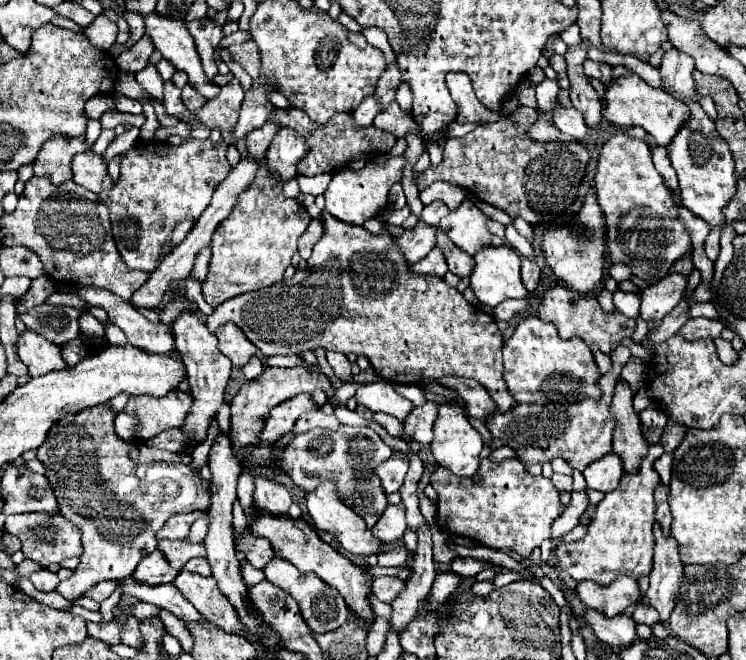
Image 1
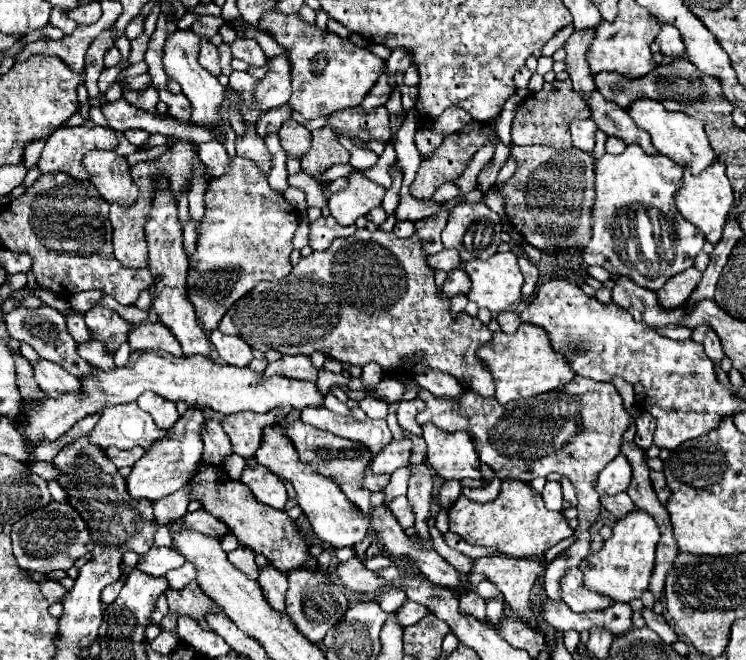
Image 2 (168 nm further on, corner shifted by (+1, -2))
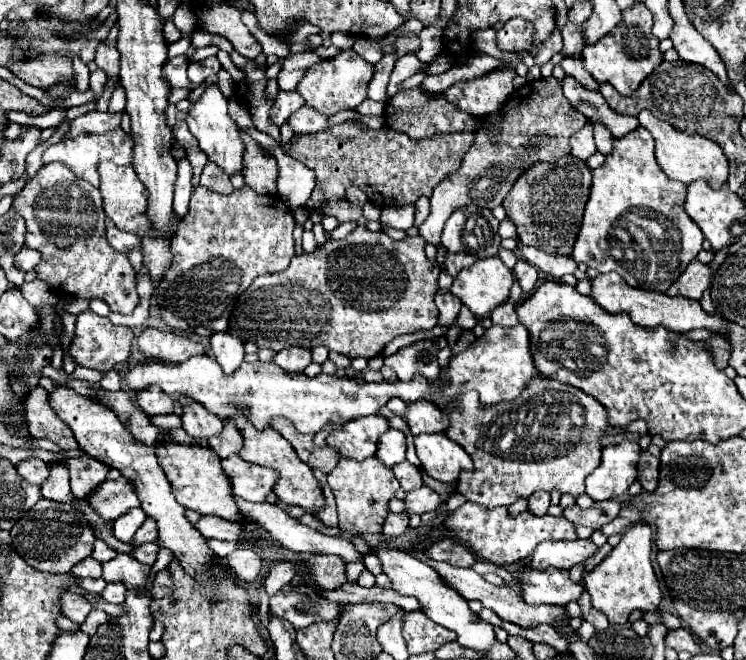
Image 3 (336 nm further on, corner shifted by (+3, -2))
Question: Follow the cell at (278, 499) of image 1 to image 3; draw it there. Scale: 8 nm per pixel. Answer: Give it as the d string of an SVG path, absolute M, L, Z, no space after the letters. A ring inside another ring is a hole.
M238 454L222 460L222 470L226 472L232 492L250 502L266 502L266 496L272 492L278 472L258 464L242 460Z

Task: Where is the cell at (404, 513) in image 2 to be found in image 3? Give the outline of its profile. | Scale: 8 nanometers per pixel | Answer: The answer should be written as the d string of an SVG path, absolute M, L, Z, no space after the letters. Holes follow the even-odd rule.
M422 486L422 488L414 490L414 492L408 492L408 496L406 496L404 502L408 506L408 514L422 514L422 512L436 510L444 500L432 488Z

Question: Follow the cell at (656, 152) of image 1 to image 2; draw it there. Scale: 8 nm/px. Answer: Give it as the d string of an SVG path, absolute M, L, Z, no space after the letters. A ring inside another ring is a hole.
M594 92L592 98L588 98L588 106L592 110L592 120L602 132L606 132L608 136L622 138L626 144L640 144L646 154L658 156L656 148L650 142L648 132L640 130L624 108L604 100L600 92Z

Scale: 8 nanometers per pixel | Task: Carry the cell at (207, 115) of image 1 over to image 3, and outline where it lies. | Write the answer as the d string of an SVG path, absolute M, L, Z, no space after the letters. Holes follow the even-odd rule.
M88 112L78 116L70 122L70 128L66 132L66 138L76 138L82 134L104 134L108 130L114 130L120 126L122 114L108 114L108 112Z

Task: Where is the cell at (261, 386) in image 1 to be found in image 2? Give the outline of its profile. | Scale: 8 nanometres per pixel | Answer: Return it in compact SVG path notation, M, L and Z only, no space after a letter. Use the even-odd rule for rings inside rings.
M284 356L278 362L270 362L268 368L262 374L262 380L268 380L268 376L284 376L292 380L308 380L316 382L318 380L318 368L312 366L308 356Z

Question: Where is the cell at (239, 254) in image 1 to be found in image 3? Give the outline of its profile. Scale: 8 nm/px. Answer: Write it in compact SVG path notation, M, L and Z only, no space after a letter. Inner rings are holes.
M198 186L192 192L188 214L180 220L178 232L170 242L172 264L154 288L154 302L160 308L164 324L174 330L194 332L204 338L210 338L214 332L228 330L228 320L236 298L252 284L252 280L262 274L282 272L288 268L294 256L294 224L292 210L278 196L256 194L250 186L234 190L230 196L222 196Z

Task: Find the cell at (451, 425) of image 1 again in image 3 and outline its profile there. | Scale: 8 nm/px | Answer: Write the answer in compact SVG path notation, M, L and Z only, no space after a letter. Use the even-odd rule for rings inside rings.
M444 432L418 434L414 438L416 454L422 468L440 482L456 482L460 470L470 470L472 460L462 446L452 442Z

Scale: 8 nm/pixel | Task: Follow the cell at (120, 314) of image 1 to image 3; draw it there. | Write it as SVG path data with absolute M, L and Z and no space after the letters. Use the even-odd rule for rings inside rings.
M146 328L138 336L138 346L146 358L170 364L180 364L190 356L206 354L206 348L200 342L178 336L174 332L162 332L156 328Z

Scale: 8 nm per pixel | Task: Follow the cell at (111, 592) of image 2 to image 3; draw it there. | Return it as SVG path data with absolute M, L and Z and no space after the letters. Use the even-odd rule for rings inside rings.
M108 584L106 590L102 592L102 598L110 604L124 604L126 600L126 586L124 584Z

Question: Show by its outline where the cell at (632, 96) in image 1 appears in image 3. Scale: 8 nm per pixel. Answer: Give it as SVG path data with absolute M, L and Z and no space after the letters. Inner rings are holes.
M646 110L640 112L638 120L640 120L640 126L652 134L652 138L656 142L656 160L666 176L670 176L672 180L680 180L684 184L690 184L694 180L704 178L708 182L708 186L714 190L718 190L726 184L728 158L716 142L712 142L700 134L684 134L684 132L676 130L674 126L658 120L652 112L646 112Z

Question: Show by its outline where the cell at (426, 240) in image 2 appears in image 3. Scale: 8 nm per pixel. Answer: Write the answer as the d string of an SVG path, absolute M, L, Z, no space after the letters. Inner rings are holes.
M550 76L548 80L540 78L532 84L524 84L520 88L520 98L518 94L510 96L506 108L502 108L500 114L502 120L498 124L476 132L474 144L470 146L466 156L462 156L458 172L452 172L434 188L434 194L430 198L430 216L418 228L420 236L426 242L440 242L444 220L448 220L454 208L478 204L494 210L496 206L500 206L522 170L530 168L536 162L556 162L560 156L570 154L570 136L586 124L586 116L582 116L572 108L572 104L568 104L566 96L562 94L560 80L556 80L554 76Z

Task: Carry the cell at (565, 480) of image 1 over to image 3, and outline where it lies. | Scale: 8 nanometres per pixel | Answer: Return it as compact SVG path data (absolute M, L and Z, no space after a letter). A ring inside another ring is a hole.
M534 492L532 496L528 496L528 508L530 512L534 512L534 516L542 516L546 514L550 506L550 494L548 492Z

